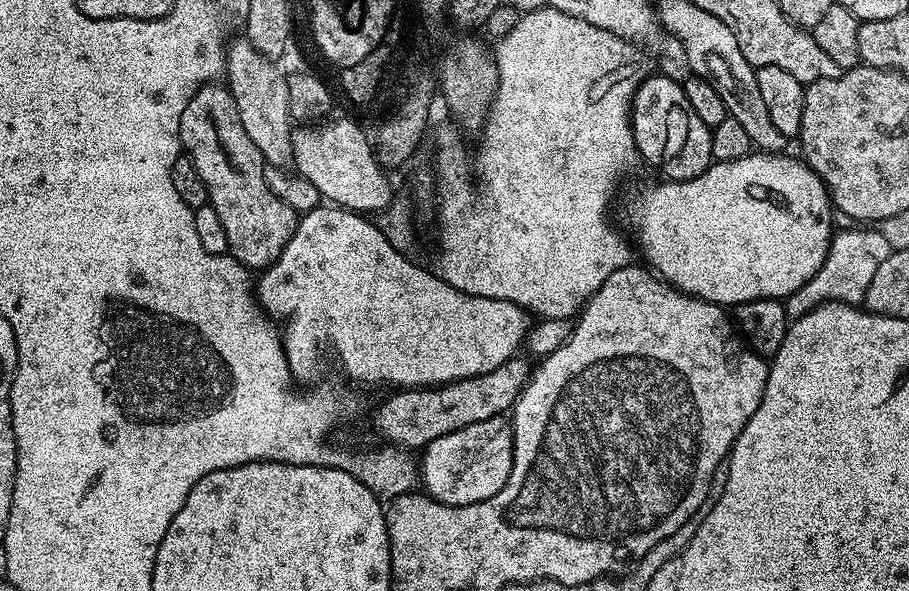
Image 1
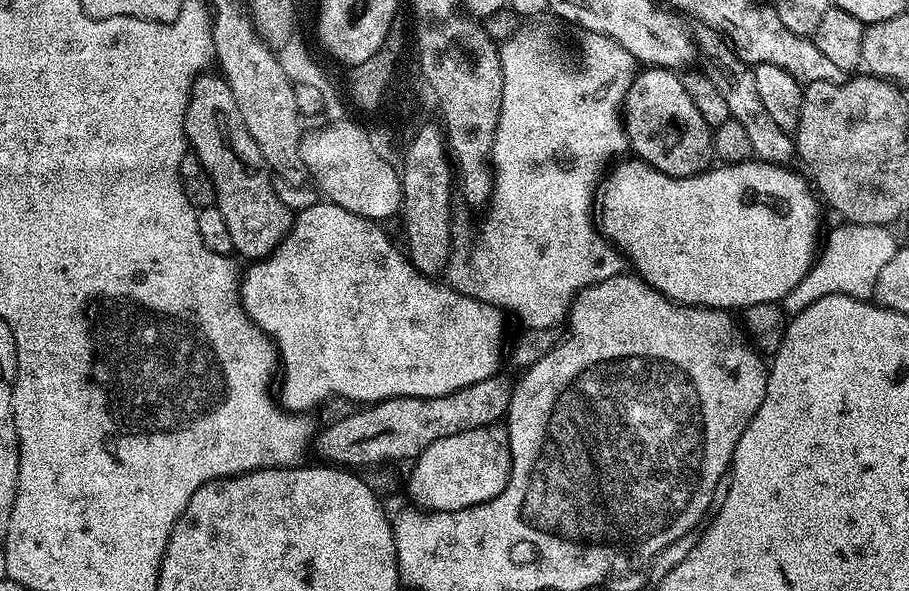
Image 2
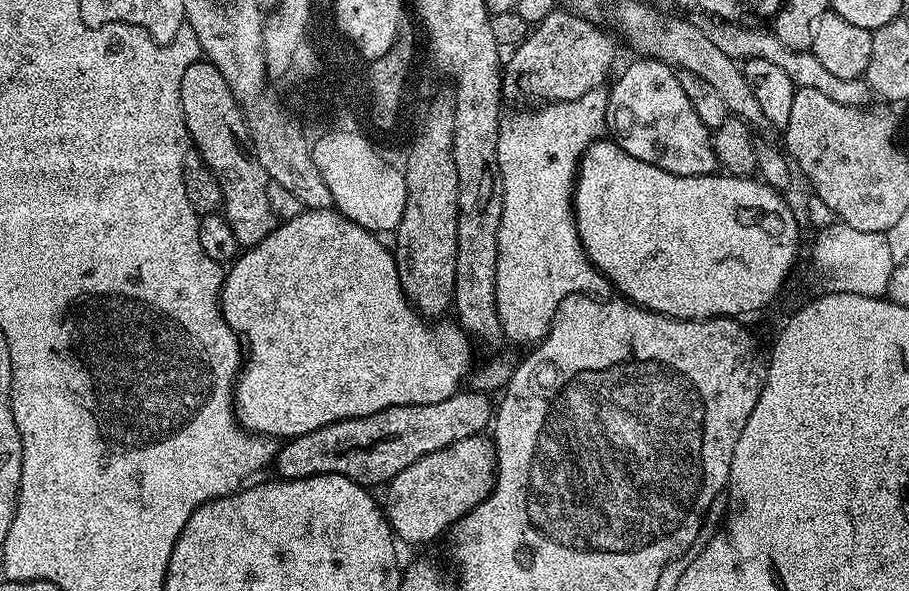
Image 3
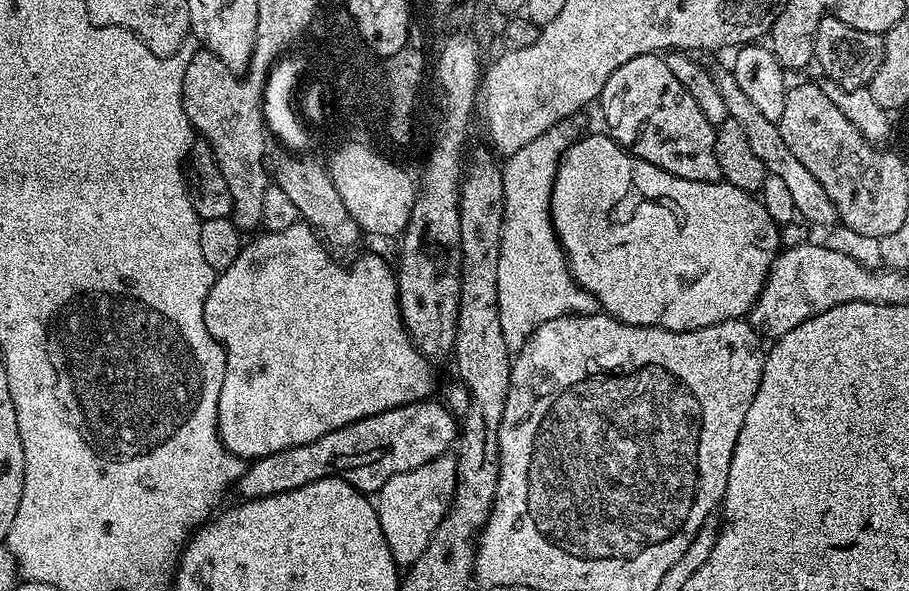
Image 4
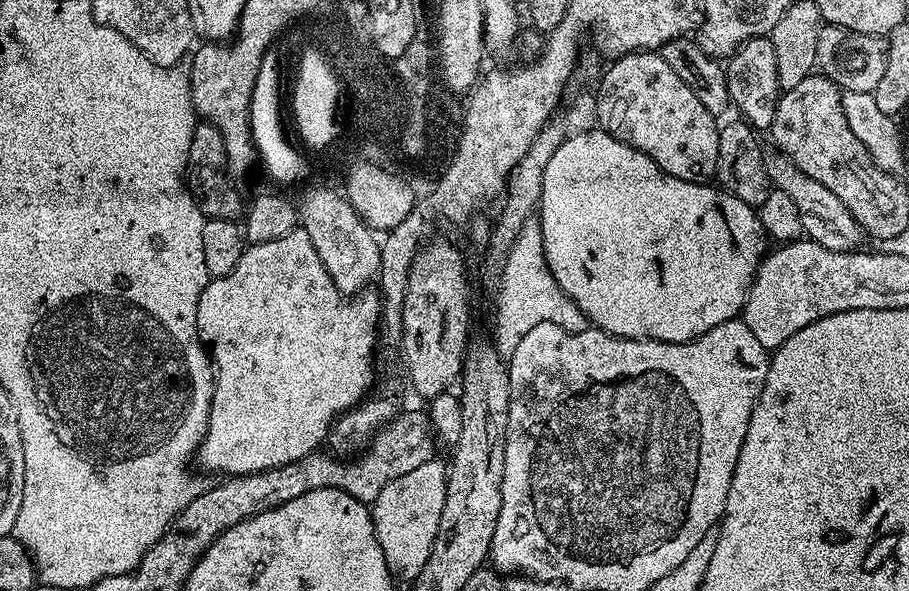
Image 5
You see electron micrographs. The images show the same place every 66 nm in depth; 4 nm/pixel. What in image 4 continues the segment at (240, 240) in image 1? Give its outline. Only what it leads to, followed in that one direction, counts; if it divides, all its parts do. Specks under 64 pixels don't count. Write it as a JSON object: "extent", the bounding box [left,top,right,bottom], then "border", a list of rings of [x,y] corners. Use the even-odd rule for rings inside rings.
{"extent":[182,50,270,230],"border":[[[198,50],[190,58],[182,78],[186,118],[193,129],[208,141],[214,150],[214,158],[218,158],[218,170],[222,170],[222,178],[226,178],[226,186],[230,186],[230,219],[241,230],[261,227],[262,194],[266,194],[270,183],[266,152],[264,156],[265,111],[261,108],[265,69],[263,63],[252,62],[246,74],[233,74],[214,53]]]}

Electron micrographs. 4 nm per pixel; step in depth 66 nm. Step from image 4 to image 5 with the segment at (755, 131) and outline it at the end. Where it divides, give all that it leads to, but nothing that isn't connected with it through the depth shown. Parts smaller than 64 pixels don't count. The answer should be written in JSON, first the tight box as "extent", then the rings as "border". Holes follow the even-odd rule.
{"extent":[764,150,866,252],"border":[[[779,150],[769,151],[765,155],[764,165],[768,171],[769,181],[777,189],[788,194],[797,206],[798,214],[801,215],[803,235],[807,239],[818,242],[835,252],[851,252],[861,247],[860,239],[865,239],[866,233],[854,218],[854,214],[850,214],[850,210],[840,201],[838,194],[826,190],[826,186],[810,178],[810,174],[798,170],[798,166],[794,166],[791,160]]]}

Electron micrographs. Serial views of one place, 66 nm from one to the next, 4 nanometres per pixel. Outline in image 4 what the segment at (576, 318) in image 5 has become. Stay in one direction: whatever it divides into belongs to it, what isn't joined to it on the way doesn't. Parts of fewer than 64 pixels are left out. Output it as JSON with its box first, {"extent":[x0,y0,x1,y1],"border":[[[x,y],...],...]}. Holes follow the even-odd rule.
{"extent":[498,127,597,350],"border":[[[559,127],[543,132],[534,138],[522,150],[503,161],[503,226],[498,254],[498,314],[502,322],[502,334],[506,338],[509,349],[518,350],[532,336],[538,326],[550,322],[559,316],[586,316],[597,311],[596,299],[577,284],[568,268],[568,260],[564,256],[564,247],[556,236],[552,225],[552,187],[556,171],[560,168],[560,158],[568,150],[569,137],[560,133]]]}

